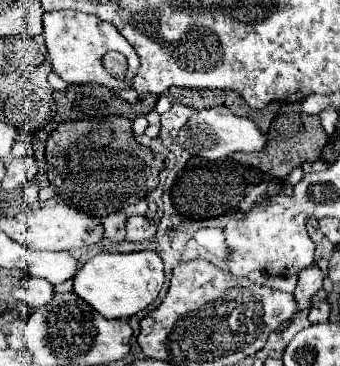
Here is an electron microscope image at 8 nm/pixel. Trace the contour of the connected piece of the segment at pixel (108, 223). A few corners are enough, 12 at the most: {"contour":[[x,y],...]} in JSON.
{"contour":[[125,212],[105,216],[105,238],[115,242],[125,240]]}

